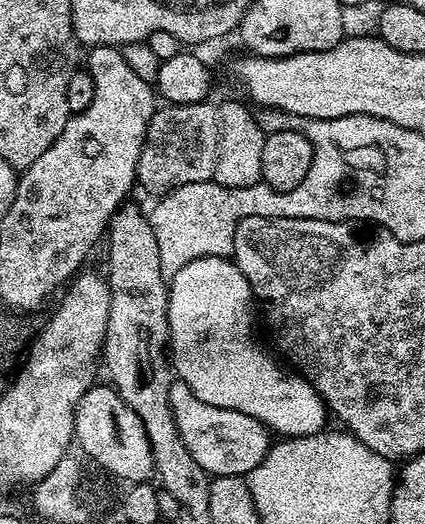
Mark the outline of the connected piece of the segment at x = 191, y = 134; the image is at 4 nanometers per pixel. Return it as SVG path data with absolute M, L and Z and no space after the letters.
M209 101L197 103L166 104L156 108L150 119L146 141L143 143L141 157L138 159L136 182L154 197L162 197L180 188L181 185L210 182L216 170L219 145L218 108Z

